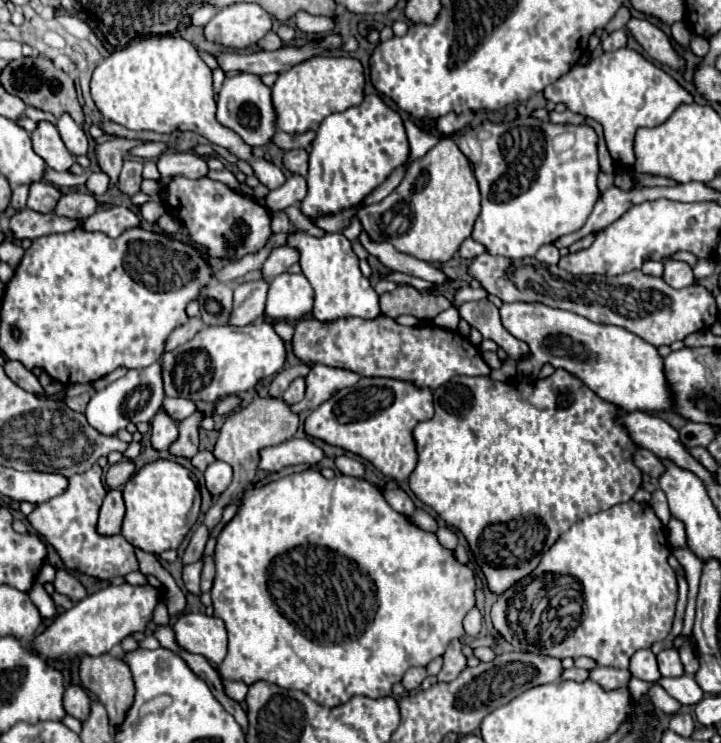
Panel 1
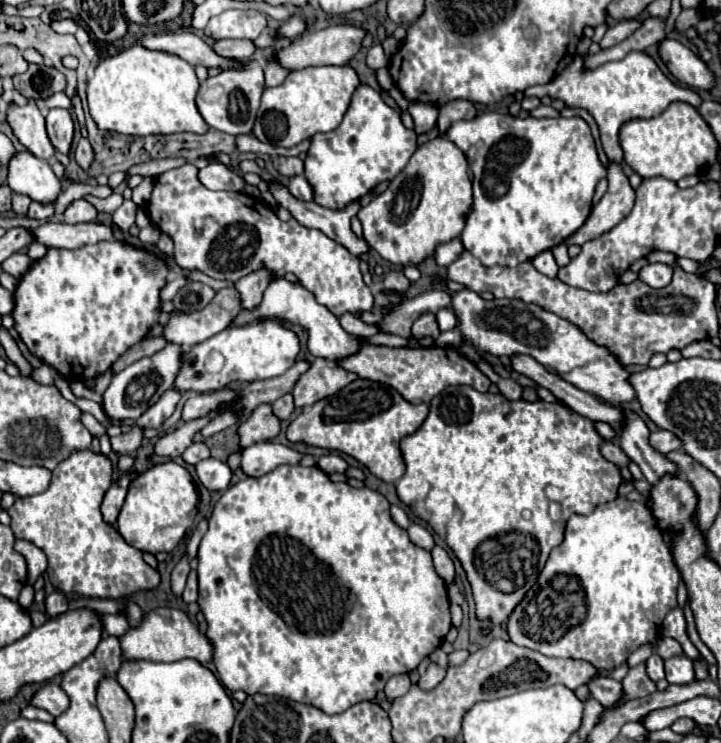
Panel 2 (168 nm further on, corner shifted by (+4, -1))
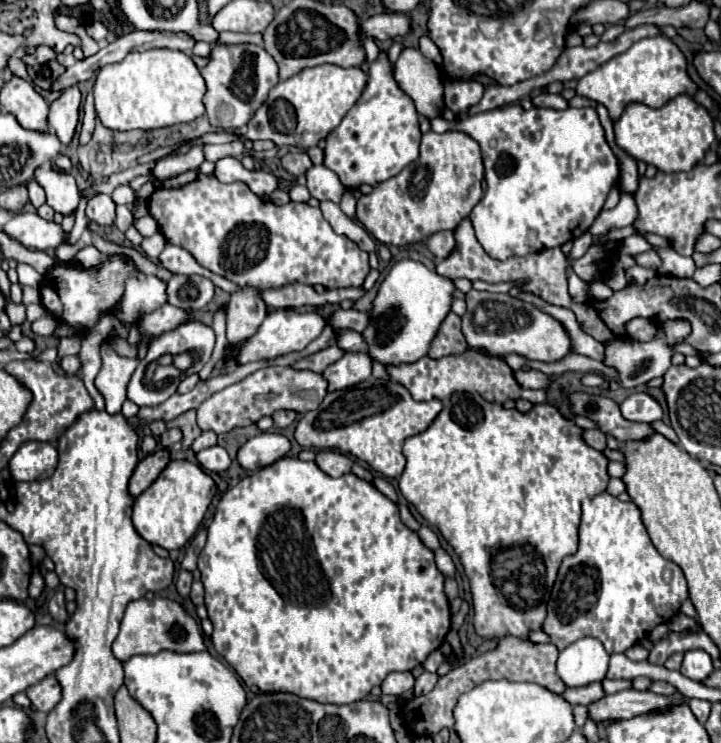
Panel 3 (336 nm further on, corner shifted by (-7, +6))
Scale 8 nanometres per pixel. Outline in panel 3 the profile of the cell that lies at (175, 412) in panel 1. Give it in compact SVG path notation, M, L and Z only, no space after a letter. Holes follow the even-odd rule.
M269 366L249 374L245 380L223 388L221 392L207 398L197 408L197 426L201 430L213 430L215 434L231 432L233 428L243 428L255 424L263 416L271 416L277 410L293 410L305 414L315 410L327 394L327 380L323 374L311 370L295 370L293 366Z

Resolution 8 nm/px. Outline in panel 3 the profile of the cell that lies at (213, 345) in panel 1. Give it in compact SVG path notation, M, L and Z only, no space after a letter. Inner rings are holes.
M275 310L275 312L267 314L267 318L261 324L261 328L257 330L255 338L251 338L251 342L243 344L243 350L239 352L237 364L247 364L247 362L263 360L263 358L277 358L277 356L283 356L287 352L303 350L311 340L315 340L323 332L323 326L325 326L325 318L315 314L315 312L299 314L293 310Z

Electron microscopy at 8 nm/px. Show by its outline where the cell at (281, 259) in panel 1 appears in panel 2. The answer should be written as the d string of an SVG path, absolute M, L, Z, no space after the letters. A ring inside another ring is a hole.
M258 269L258 271L252 271L250 275L242 277L236 283L236 289L242 295L242 307L244 309L252 309L262 301L262 293L268 287L268 283L272 281L272 277L274 275L268 269Z

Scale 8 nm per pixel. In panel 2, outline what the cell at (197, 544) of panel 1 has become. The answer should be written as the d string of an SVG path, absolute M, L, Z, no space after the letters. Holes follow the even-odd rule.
M184 555L184 557L180 559L180 563L176 563L176 567L172 569L172 591L174 591L174 595L182 595L188 573L190 573L190 561L188 561L188 557Z

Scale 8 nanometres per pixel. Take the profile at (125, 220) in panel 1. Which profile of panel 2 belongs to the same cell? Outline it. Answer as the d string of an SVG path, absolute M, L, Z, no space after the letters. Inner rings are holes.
M48 221L48 223L32 229L32 233L38 243L42 243L46 247L56 247L56 249L76 249L80 245L108 241L114 237L112 227L98 223L98 221L78 223L78 225Z

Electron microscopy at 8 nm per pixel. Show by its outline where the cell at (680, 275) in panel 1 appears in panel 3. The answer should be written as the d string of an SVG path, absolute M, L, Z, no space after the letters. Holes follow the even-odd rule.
M647 250L647 252L643 252L643 254L637 254L637 256L633 256L635 258L635 262L639 264L639 266L643 266L643 268L659 268L661 266L661 258L657 256L657 252L655 250Z

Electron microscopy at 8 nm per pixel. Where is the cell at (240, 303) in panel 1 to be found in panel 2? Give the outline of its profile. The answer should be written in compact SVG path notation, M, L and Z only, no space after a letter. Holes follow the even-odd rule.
M220 289L202 311L170 313L170 323L164 327L164 337L168 343L192 347L228 329L240 311L242 299L238 289Z

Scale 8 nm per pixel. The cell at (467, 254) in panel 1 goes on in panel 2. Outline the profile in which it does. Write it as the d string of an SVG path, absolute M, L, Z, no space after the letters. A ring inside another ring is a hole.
M452 239L452 241L448 241L448 243L444 243L444 245L440 245L438 249L436 249L436 263L438 265L442 265L442 267L448 267L450 263L454 263L458 257L460 257L460 253L464 251L464 245L462 245L462 241L460 239Z

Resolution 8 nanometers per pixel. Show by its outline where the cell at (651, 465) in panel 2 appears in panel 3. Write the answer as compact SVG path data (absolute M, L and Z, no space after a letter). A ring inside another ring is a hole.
M637 392L621 402L621 414L633 422L655 422L661 420L663 408L647 392Z

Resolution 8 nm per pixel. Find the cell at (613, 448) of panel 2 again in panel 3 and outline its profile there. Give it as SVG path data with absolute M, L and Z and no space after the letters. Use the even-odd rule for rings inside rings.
M583 430L581 438L595 450L603 450L605 448L605 438L603 434L599 434L599 430Z

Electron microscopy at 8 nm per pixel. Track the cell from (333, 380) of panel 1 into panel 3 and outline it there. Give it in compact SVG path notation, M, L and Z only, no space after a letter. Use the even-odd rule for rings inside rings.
M347 352L339 362L327 366L323 376L329 382L329 390L345 390L371 376L371 360L361 352Z

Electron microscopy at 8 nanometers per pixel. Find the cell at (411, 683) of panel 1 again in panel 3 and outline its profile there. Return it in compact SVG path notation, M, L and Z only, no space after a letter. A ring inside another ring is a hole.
M391 672L381 682L381 692L387 696L399 696L399 694L405 694L407 690L411 690L413 682L415 682L415 678L411 672Z

